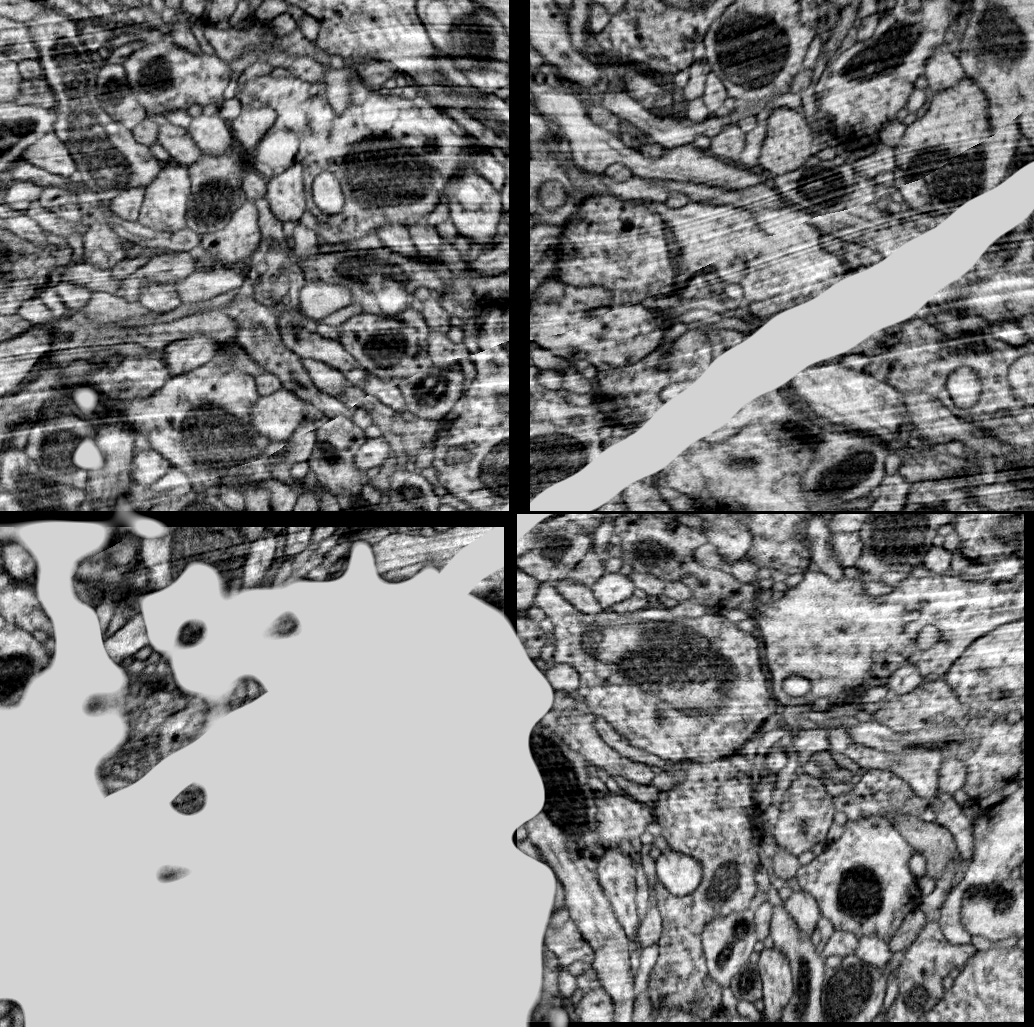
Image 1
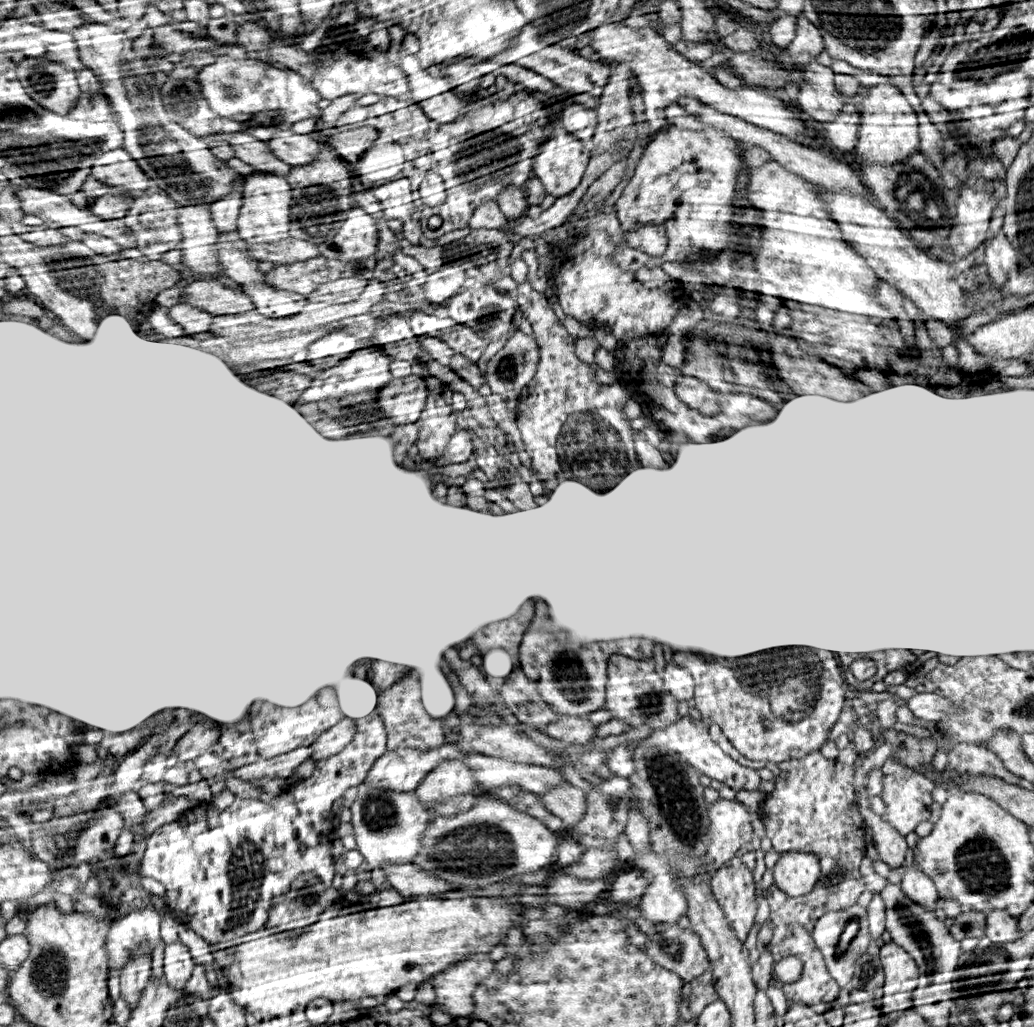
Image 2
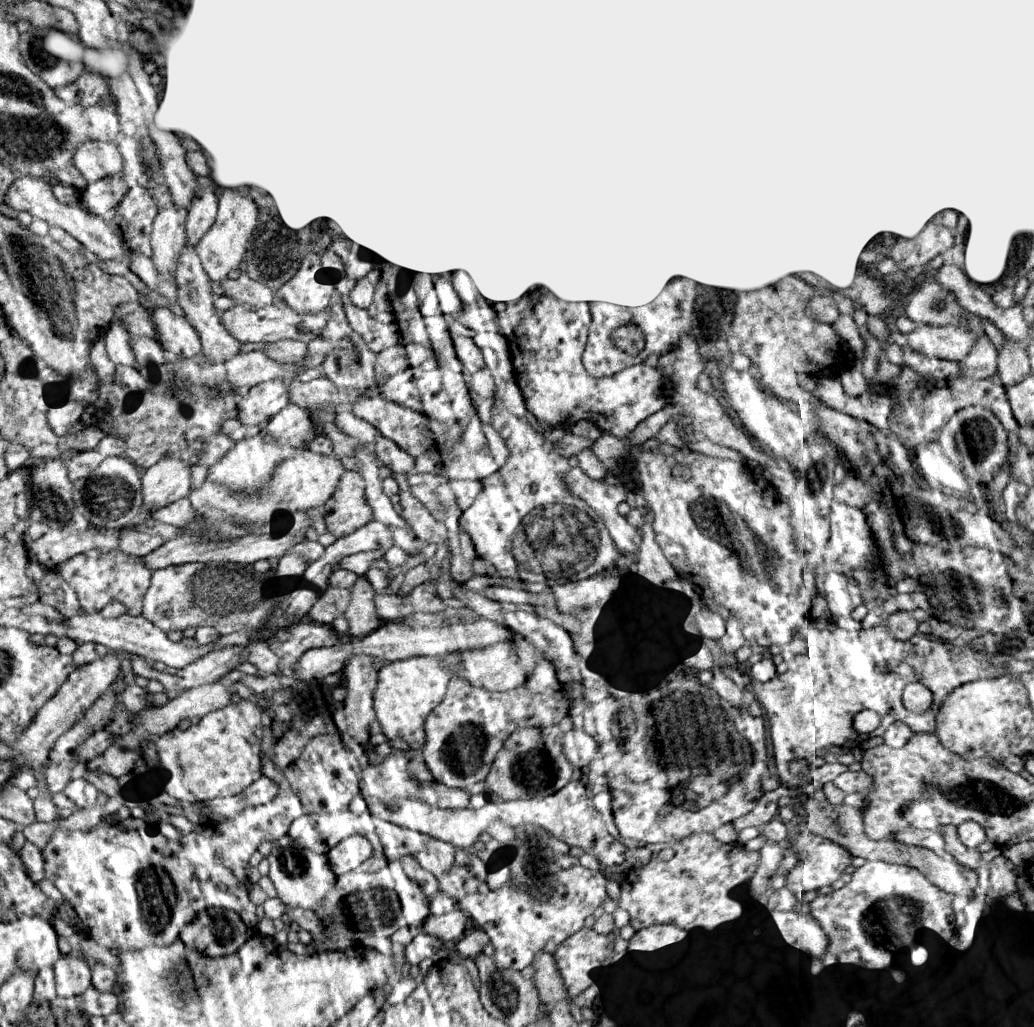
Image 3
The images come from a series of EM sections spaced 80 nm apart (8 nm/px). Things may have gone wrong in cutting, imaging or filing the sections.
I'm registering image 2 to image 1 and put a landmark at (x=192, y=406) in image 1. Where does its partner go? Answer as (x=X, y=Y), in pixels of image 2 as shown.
(x=333, y=400)

